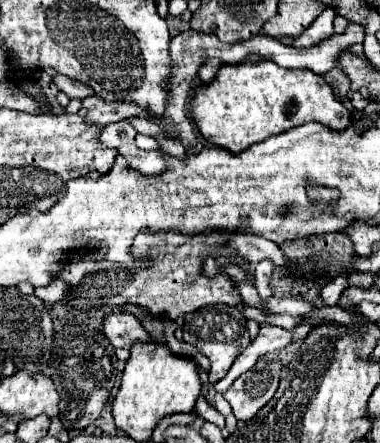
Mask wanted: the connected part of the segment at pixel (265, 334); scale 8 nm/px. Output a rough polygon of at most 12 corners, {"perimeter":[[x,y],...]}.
{"perimeter":[[262,324],[256,340],[234,360],[216,392],[228,390],[260,356],[302,342],[322,324],[304,324],[294,330]]}

